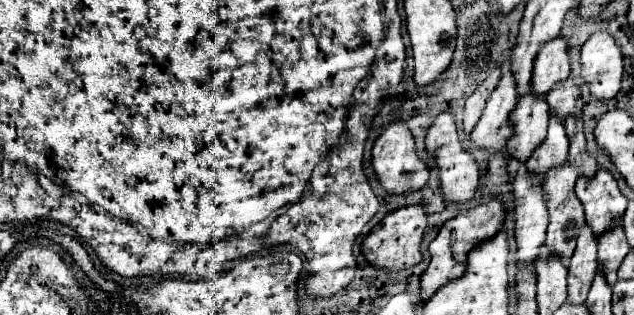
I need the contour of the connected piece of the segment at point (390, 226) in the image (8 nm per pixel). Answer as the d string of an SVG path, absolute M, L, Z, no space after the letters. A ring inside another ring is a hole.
M410 205L410 207L402 207L388 213L380 221L378 229L366 235L362 243L362 255L372 267L382 269L382 271L402 271L402 269L414 267L416 263L422 261L420 241L426 229L426 221L428 221L428 215L426 215L424 205Z

